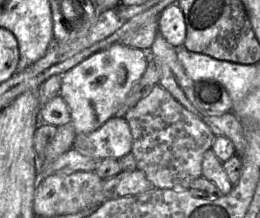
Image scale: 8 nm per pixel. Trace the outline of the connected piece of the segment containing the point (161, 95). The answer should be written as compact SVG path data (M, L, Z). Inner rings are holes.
M156 85L126 114L133 137L132 154L137 169L143 171L154 188L188 190L193 181L202 176L204 154L212 148L215 135L210 128L195 114L181 105L170 92Z

